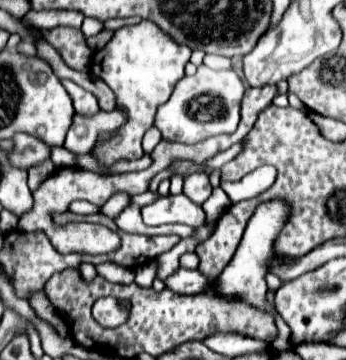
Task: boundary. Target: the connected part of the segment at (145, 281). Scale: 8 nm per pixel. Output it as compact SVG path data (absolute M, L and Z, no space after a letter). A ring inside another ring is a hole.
M148 263L148 265L142 265L136 269L136 283L140 287L152 287L152 281L154 281L154 263Z

